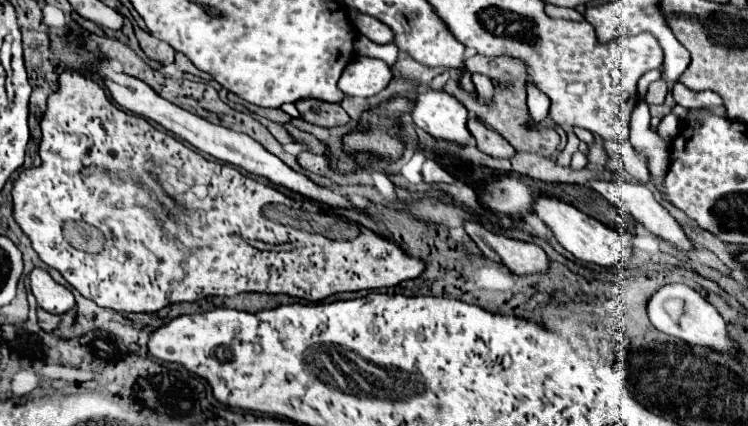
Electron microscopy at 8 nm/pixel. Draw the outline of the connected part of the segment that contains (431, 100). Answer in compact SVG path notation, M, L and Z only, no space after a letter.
M430 87L420 91L416 95L412 119L436 139L456 141L460 145L470 141L470 131L466 127L468 111L454 95L446 91L436 91Z

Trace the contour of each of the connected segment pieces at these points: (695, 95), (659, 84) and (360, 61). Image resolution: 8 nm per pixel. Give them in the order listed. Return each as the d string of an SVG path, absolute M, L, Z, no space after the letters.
M676 83L672 89L672 97L678 105L688 107L688 109L702 109L702 107L712 107L712 105L722 105L722 97L712 91L692 91L684 87L682 83Z
M660 79L660 81L654 81L650 83L648 87L648 93L644 97L646 103L664 103L666 99L666 93L668 93L668 87L666 87L666 81Z
M358 57L344 69L342 77L338 79L338 87L350 97L372 97L386 89L390 79L392 71L384 61Z

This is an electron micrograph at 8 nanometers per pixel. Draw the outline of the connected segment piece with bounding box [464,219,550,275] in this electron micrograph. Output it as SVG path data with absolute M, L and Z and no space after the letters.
M470 219L464 221L464 231L488 259L506 265L516 275L544 273L548 269L550 261L536 243L526 243L510 239L506 235L496 235Z

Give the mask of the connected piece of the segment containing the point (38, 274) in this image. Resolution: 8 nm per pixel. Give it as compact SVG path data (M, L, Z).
M34 269L30 273L30 291L32 295L36 297L36 303L48 311L48 313L54 313L54 315L60 315L60 313L66 313L68 309L72 309L76 305L74 301L74 295L58 285L46 271L42 269Z

